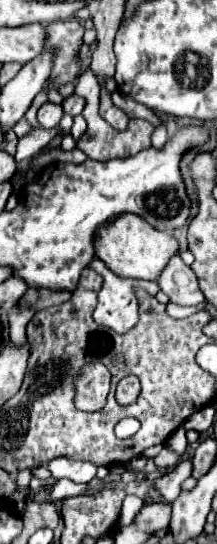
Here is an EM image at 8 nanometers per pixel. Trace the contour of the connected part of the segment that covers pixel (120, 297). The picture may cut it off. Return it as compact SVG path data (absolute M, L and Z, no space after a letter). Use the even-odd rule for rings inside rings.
M96 257L88 267L104 277L104 285L98 295L98 307L94 311L94 321L102 327L114 329L116 333L126 333L138 321L138 299L134 295L134 287L144 287L150 295L156 295L158 283L118 277Z

